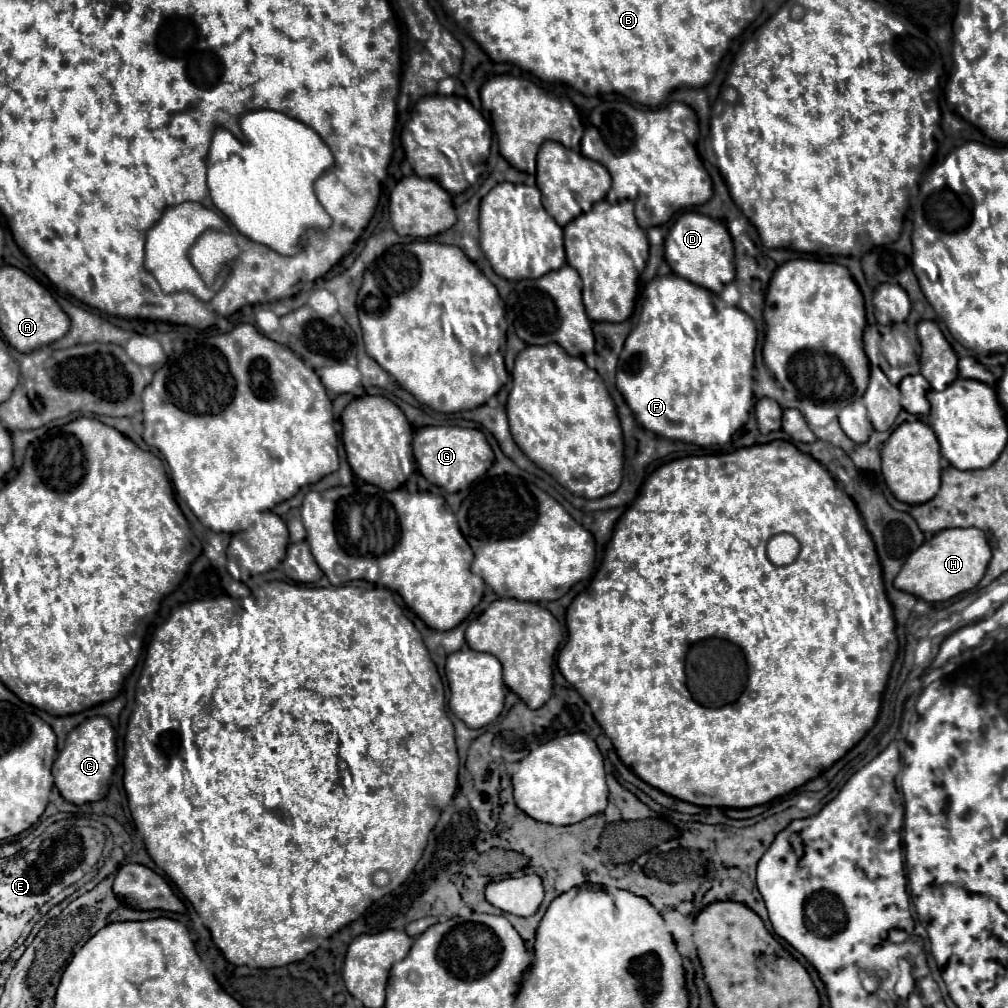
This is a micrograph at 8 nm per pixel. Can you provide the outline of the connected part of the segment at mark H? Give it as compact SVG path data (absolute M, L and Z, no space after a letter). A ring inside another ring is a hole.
M951 528L937 532L915 550L895 578L895 588L909 592L925 602L943 602L979 584L991 560L991 546L979 528Z

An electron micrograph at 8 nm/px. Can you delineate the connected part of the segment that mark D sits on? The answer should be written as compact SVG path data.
M699 212L681 214L679 220L669 230L663 250L665 250L667 264L677 276L687 278L689 282L703 286L715 294L721 294L723 288L735 278L731 236L721 222L705 214L699 214Z

